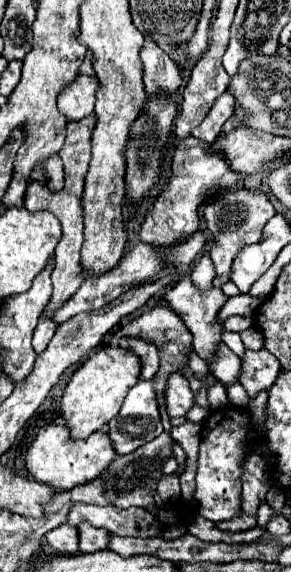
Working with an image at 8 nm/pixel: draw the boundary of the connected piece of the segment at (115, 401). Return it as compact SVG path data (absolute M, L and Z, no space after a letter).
M106 346L94 352L74 372L62 396L62 416L68 420L70 434L74 438L86 438L92 432L100 430L100 426L106 426L114 416L118 416L118 410L128 390L140 380L140 372L142 360L136 354L132 354L130 348L126 350L120 346Z

